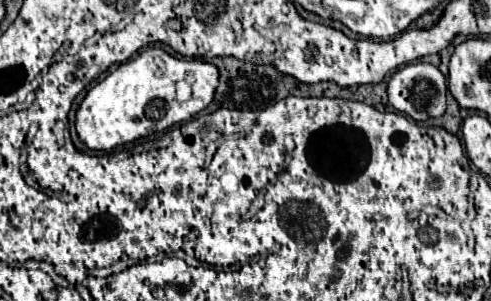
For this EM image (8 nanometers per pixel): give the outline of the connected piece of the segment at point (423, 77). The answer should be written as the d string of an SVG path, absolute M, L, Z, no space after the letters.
M409 63L401 67L389 81L387 93L389 93L389 103L397 111L409 115L415 121L427 121L433 117L441 117L445 113L445 93L447 93L445 77L431 63Z

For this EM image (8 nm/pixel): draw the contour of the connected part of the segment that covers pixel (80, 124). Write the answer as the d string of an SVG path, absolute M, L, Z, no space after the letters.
M159 47L143 49L89 89L75 115L77 135L93 151L111 151L153 131L161 133L205 109L213 101L217 83L219 71L207 61L173 57Z

